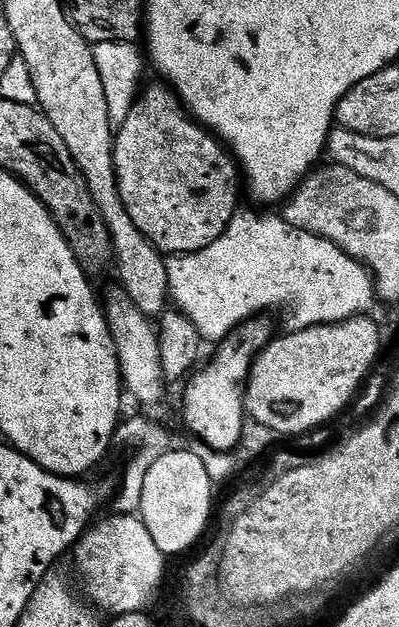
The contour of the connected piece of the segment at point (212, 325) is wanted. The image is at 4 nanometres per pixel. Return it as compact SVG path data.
M239 210L230 219L230 224L212 242L199 252L187 252L184 256L171 255L166 261L168 270L168 293L173 307L182 312L196 326L203 341L221 342L232 330L245 320L266 314L269 308L286 311L286 328L299 332L321 324L339 324L353 316L369 313L376 302L373 276L365 265L354 260L323 236L302 232L293 228L281 215L261 216L258 212Z

